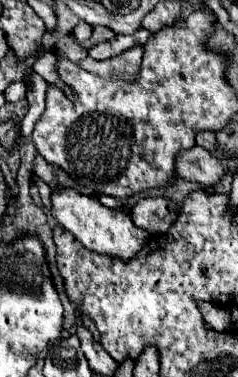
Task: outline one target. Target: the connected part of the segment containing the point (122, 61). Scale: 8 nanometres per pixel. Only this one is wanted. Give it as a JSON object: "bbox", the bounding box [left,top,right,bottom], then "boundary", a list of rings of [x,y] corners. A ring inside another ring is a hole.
{"bbox":[79,44,143,78],"boundary":[[[137,44],[111,60],[93,60],[91,56],[87,56],[85,60],[79,62],[79,66],[87,72],[93,72],[93,74],[105,76],[105,78],[111,78],[111,76],[135,78],[139,74],[141,56],[143,56],[143,46]]]}

